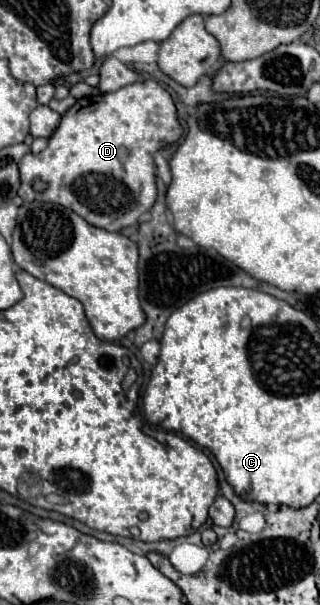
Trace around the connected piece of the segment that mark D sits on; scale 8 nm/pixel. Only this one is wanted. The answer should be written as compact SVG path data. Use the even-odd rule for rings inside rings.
M153 79L125 85L113 93L97 93L77 99L77 103L61 117L61 123L51 135L47 149L43 149L41 153L27 153L21 159L19 197L25 203L49 201L63 205L65 209L81 215L89 225L101 227L105 231L121 231L123 227L131 227L143 213L151 209L157 199L153 153L163 143L177 141L181 137L181 131L183 129L177 123L177 111L171 95ZM35 177L41 177L49 185L45 193L33 191L31 183Z

